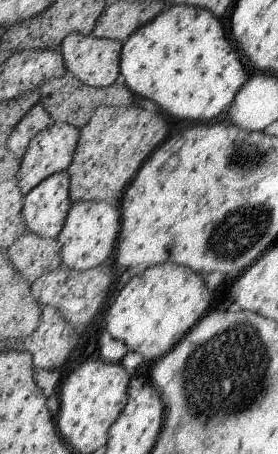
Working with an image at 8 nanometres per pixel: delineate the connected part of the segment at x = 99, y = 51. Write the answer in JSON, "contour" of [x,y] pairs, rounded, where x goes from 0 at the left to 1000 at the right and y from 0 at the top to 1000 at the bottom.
{"contour":[[[263,73],[227,97],[248,159],[320,189],[406,189],[439,165],[450,95],[299,73]]]}

